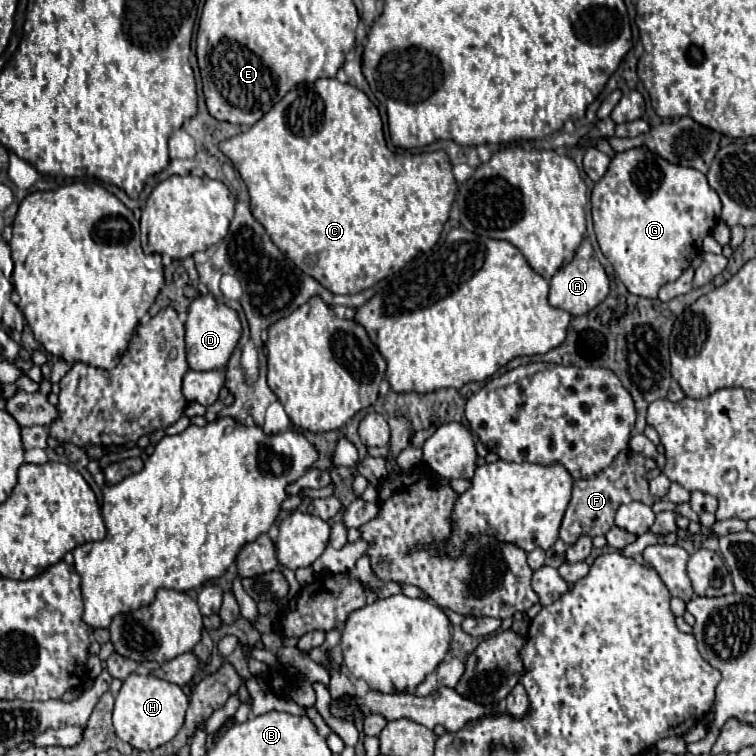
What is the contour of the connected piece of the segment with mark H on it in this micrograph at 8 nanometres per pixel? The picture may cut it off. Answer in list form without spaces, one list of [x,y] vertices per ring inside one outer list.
[[[135,672],[123,682],[123,686],[115,698],[113,726],[115,726],[117,736],[123,742],[131,744],[133,748],[155,750],[155,748],[167,744],[181,730],[187,706],[189,706],[189,698],[181,690],[181,686],[161,680],[157,676]]]

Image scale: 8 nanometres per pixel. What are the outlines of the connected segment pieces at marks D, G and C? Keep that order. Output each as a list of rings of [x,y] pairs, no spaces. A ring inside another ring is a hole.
[[[213,294],[199,296],[189,306],[185,322],[185,342],[187,342],[187,362],[191,370],[219,370],[225,368],[237,342],[241,338],[241,322],[233,308],[217,302]]]
[[[639,146],[633,150],[617,152],[611,158],[605,176],[595,184],[591,192],[591,214],[599,248],[615,268],[617,278],[627,286],[631,294],[657,298],[659,288],[667,282],[677,280],[681,272],[691,264],[691,260],[701,252],[703,238],[711,234],[721,216],[721,200],[717,192],[709,188],[703,172],[665,162],[653,154],[653,150]]]
[[[321,78],[313,84],[293,88],[259,122],[255,122],[245,132],[221,142],[219,148],[233,162],[237,172],[241,174],[241,178],[249,190],[249,196],[251,196],[251,212],[257,218],[257,222],[261,222],[261,226],[265,226],[265,232],[271,236],[271,242],[289,260],[293,260],[297,268],[301,268],[305,274],[313,276],[321,286],[325,286],[333,294],[357,294],[365,288],[371,288],[375,282],[401,270],[403,264],[413,260],[419,252],[431,250],[439,240],[439,234],[443,230],[443,224],[449,218],[449,210],[451,210],[451,204],[457,194],[457,182],[453,178],[449,158],[443,150],[423,152],[423,154],[415,154],[415,156],[395,156],[385,144],[383,122],[381,122],[381,116],[379,116],[379,110],[375,108],[375,104],[359,88],[355,88],[351,84],[341,84],[335,78]]]

